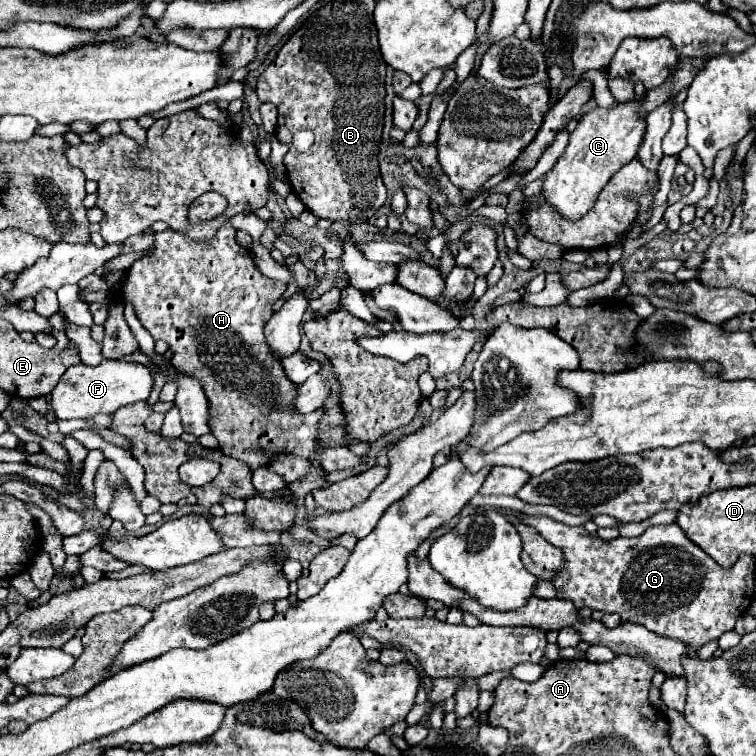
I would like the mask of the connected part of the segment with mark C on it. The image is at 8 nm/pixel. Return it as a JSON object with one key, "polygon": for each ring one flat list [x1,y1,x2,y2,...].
{"polygon":[[634,97,626,103,616,103,610,109,594,107,584,113,578,121,578,127,570,133,570,143,564,155,558,159,552,171,546,173,544,179,544,199,566,219,580,219,596,201,596,195,610,181,610,177,636,159,636,151,644,141,646,119,642,113,644,97]]}

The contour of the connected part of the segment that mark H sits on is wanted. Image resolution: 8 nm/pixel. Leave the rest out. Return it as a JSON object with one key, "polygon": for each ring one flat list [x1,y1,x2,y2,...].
{"polygon":[[228,221,212,239,204,243,194,243,186,235,176,235,172,229,156,233,150,253,134,261,126,271,122,287,116,293,116,301,122,305,132,305,136,317,148,329,148,333,154,339,170,343,170,363,178,371,202,383,210,405,208,427,226,455,244,461,250,469,264,467,264,463,268,463,268,455,276,451,288,451,306,459,318,459,328,473,358,465,362,459,356,457,348,447,322,445,318,429,326,413,324,407,312,413,294,411,294,399,298,397,296,393,300,385,292,383,286,377,280,359,274,355,272,347,268,347,262,331,264,323,272,317,270,305,282,297,286,283,264,277,254,265,250,251,236,243,234,233,236,231]]}

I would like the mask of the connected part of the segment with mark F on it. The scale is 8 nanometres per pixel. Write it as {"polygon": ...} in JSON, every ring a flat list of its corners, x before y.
{"polygon":[[104,359,100,365,74,365,66,371,66,381,60,381,52,391,52,413,56,419,92,419,100,413,112,415,116,409,134,403,146,401,150,395,154,381,148,367,140,363,128,361,108,361]]}

